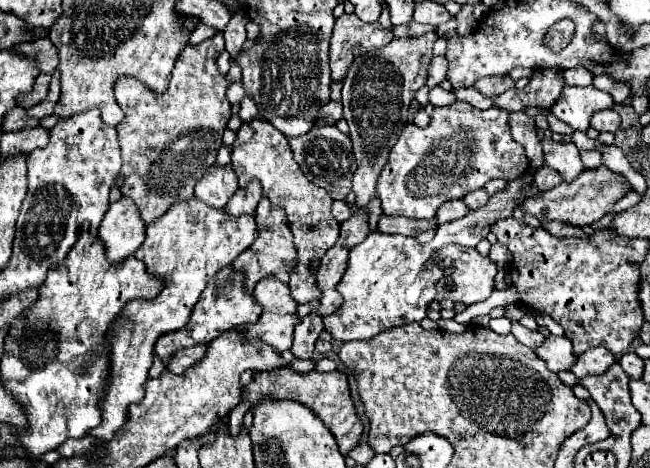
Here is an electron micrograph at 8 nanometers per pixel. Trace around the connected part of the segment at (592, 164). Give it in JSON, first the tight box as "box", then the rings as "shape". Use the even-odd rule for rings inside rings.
{"box":[582,151,604,169],"shape":[[[584,151],[582,153],[582,161],[588,169],[596,169],[600,167],[604,161],[602,161],[602,153],[600,151]]]}

